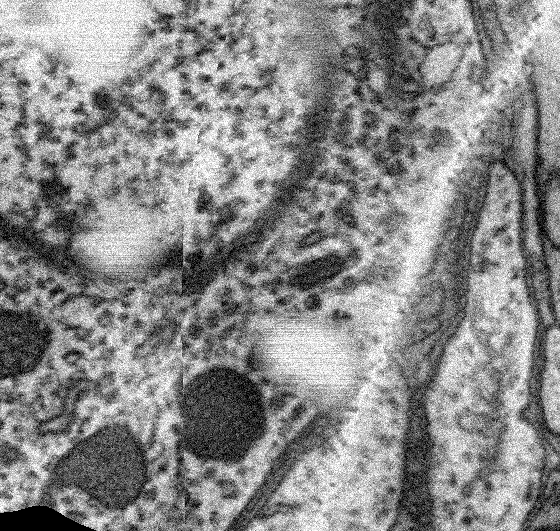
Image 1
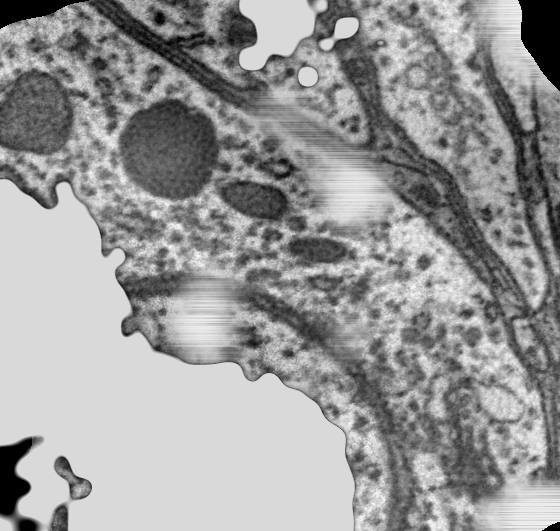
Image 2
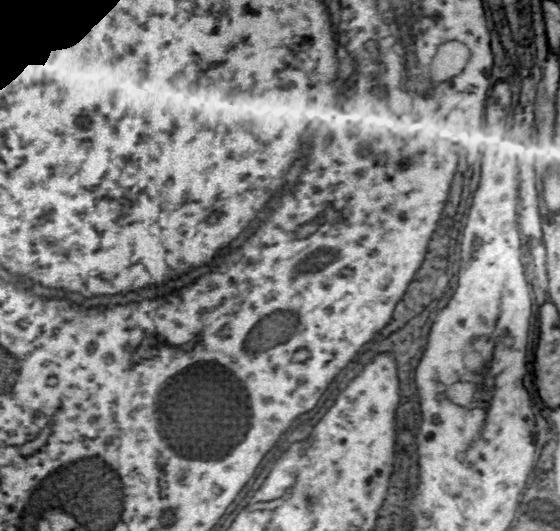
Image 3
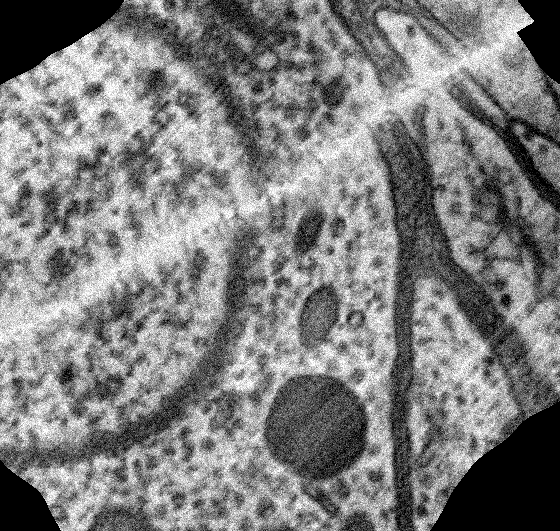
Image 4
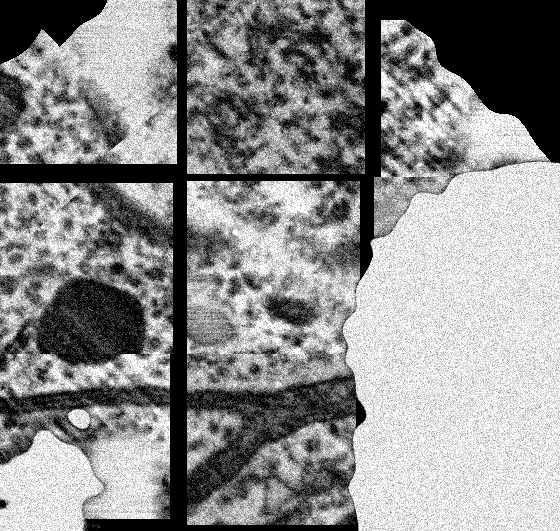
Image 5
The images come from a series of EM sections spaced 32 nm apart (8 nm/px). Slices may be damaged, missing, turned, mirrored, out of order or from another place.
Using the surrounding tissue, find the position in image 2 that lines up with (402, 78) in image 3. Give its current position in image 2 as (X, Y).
(450, 405)

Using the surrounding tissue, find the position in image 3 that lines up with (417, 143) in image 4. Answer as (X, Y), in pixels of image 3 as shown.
(462, 261)

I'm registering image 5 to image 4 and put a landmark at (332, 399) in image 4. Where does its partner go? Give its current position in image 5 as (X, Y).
(120, 345)

